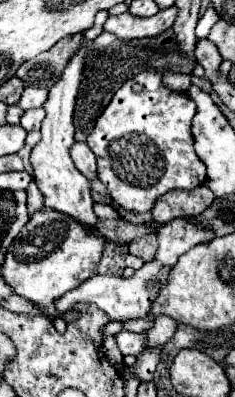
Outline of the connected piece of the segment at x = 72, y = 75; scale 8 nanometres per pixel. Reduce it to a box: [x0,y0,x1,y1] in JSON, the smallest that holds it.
[30,42,98,226]

